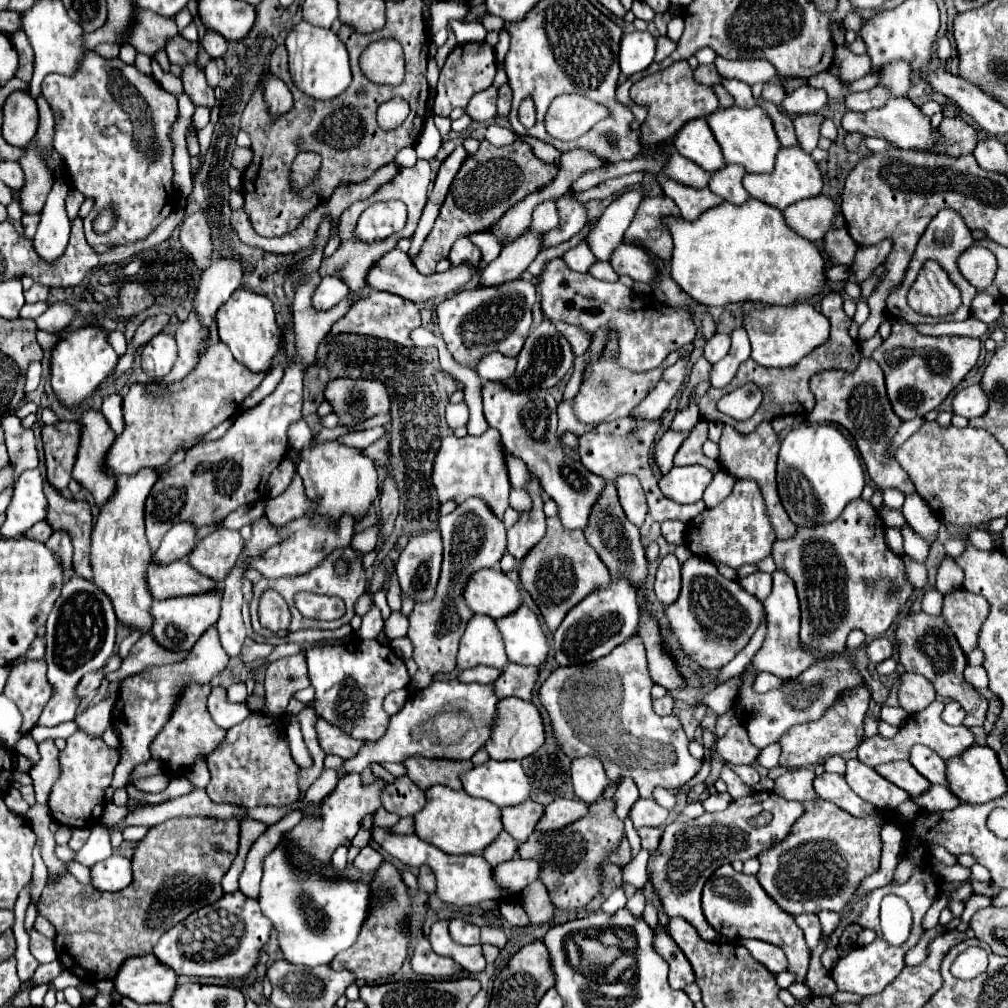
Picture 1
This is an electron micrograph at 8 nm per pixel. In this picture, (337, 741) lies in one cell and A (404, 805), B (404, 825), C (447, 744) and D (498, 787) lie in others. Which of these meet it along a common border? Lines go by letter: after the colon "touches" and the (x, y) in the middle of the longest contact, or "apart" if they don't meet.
A: apart
B: apart
C: touches (356, 753)
D: apart

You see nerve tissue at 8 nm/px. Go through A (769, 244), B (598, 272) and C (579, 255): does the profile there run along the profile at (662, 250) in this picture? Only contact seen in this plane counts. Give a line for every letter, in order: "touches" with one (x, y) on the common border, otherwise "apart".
A: touches (668, 234)
B: apart
C: apart

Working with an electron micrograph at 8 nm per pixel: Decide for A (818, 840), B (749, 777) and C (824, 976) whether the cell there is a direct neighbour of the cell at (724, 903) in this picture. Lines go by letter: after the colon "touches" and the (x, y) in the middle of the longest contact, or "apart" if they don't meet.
A: touches (773, 898)
B: apart
C: touches (808, 966)

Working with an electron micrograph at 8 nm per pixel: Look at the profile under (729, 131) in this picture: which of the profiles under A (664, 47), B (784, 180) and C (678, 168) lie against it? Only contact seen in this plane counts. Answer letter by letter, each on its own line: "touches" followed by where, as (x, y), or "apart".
A: apart
B: touches (773, 168)
C: apart

